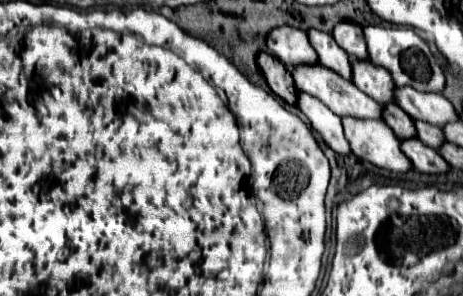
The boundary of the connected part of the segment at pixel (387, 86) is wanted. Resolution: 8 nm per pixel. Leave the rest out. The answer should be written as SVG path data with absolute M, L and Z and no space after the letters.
M354 61L352 63L352 73L354 73L354 85L370 95L374 101L380 105L394 103L394 81L390 73L382 67L372 65L370 61Z

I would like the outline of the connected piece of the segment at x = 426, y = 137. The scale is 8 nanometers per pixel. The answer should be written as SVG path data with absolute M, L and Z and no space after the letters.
M416 121L418 125L418 139L432 147L432 149L440 149L440 145L446 143L446 137L444 137L444 131L442 127L434 127L434 125L426 125L424 121Z

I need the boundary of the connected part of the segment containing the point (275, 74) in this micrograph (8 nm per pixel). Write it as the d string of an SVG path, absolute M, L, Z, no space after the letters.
M260 53L258 55L258 65L268 81L268 87L280 95L288 105L296 105L298 101L298 89L294 85L294 79L292 79L292 73L272 55L268 53Z

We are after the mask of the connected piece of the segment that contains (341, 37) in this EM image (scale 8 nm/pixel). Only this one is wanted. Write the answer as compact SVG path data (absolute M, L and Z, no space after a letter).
M342 23L334 27L334 39L336 43L354 59L368 59L368 47L366 47L366 39L362 33L360 25L354 23Z

